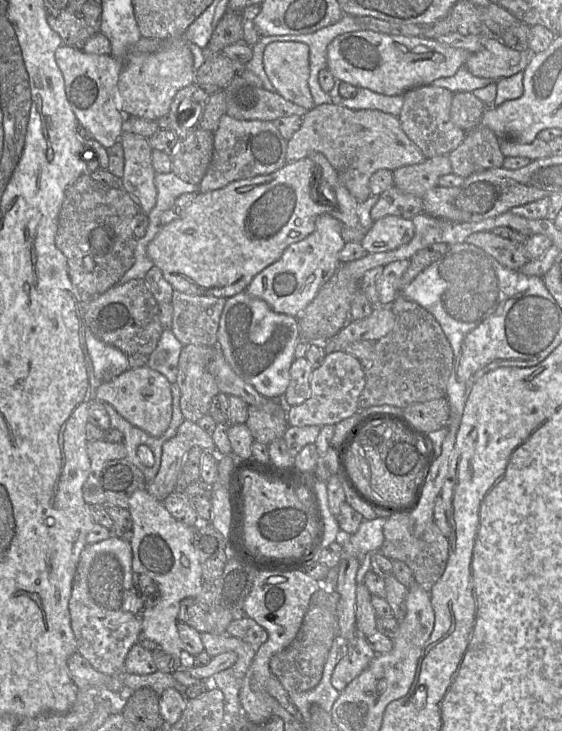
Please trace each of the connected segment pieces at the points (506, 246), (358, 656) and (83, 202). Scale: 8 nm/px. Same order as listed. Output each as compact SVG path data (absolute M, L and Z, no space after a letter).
M493 232L473 233L465 242L481 248L501 265L512 270L518 270L529 262L525 244L504 239Z
M357 631L344 645L342 658L332 674L333 687L342 692L369 666L375 656L367 638Z
M89 173L82 174L67 187L59 212L55 244L66 256L69 278L83 302L116 285L134 264L138 241L134 234L134 219L140 213L141 207L130 193L122 187L103 185L94 180Z

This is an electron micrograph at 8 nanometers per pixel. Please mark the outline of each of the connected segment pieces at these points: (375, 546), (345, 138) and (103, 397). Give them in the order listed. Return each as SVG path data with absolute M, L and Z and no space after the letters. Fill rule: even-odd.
M384 517L363 520L356 533L349 535L340 530L337 535L335 542L342 546L344 555L351 555L360 563L356 574L357 584L363 583L365 574L371 570L372 554L380 552L384 541L383 526L385 522Z
M336 103L315 105L312 110L308 110L302 118L299 130L287 141L288 163L308 157L312 152L324 155L338 173L353 170L353 179L347 180L345 187L359 203L366 201L372 195L369 181L376 171L380 169L394 171L403 166L422 163L426 159L422 151L403 131L398 117L379 110L352 110Z
M148 366L128 369L110 381L102 382L96 390L95 400L111 404L125 420L153 437L163 435L171 422L171 383Z

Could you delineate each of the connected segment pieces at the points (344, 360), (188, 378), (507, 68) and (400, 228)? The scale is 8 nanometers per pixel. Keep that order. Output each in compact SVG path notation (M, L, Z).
M343 351L326 354L320 367L310 377L310 396L302 404L287 408L289 426L335 425L358 411L358 400L365 387L365 374L359 360Z
M185 345L180 352L175 384L180 389L180 407L182 415L186 420L197 423L200 418L209 414L208 410L212 398L220 392L213 376L208 371L208 363L214 351L210 346Z
M482 36L481 43L481 49L472 53L464 66L477 77L500 80L513 76L525 70L532 56L529 50L513 50L491 36Z
M386 216L373 222L360 243L367 253L387 252L408 244L414 233L411 220Z

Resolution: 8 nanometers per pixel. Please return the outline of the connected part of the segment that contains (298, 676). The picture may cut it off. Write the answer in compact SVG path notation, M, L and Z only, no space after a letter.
M318 590L310 599L310 606L293 642L276 653L270 660L272 676L277 678L288 693L305 692L315 688L321 681L329 651L338 636L336 609L339 594L336 591Z

